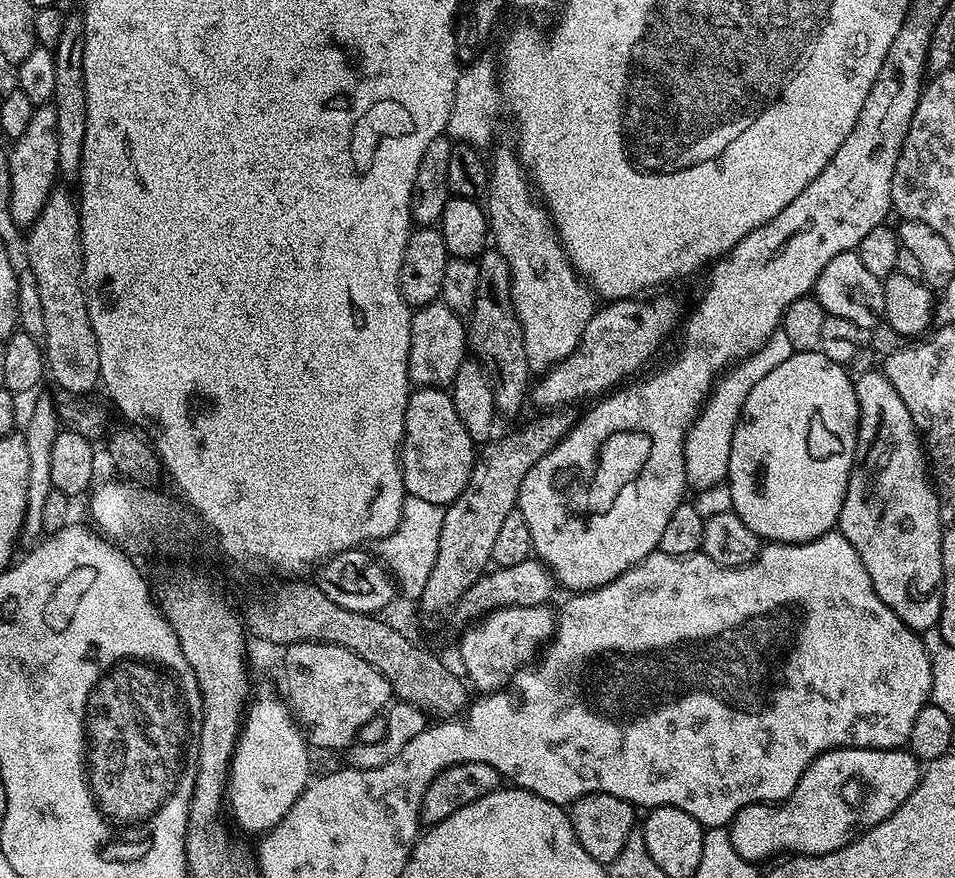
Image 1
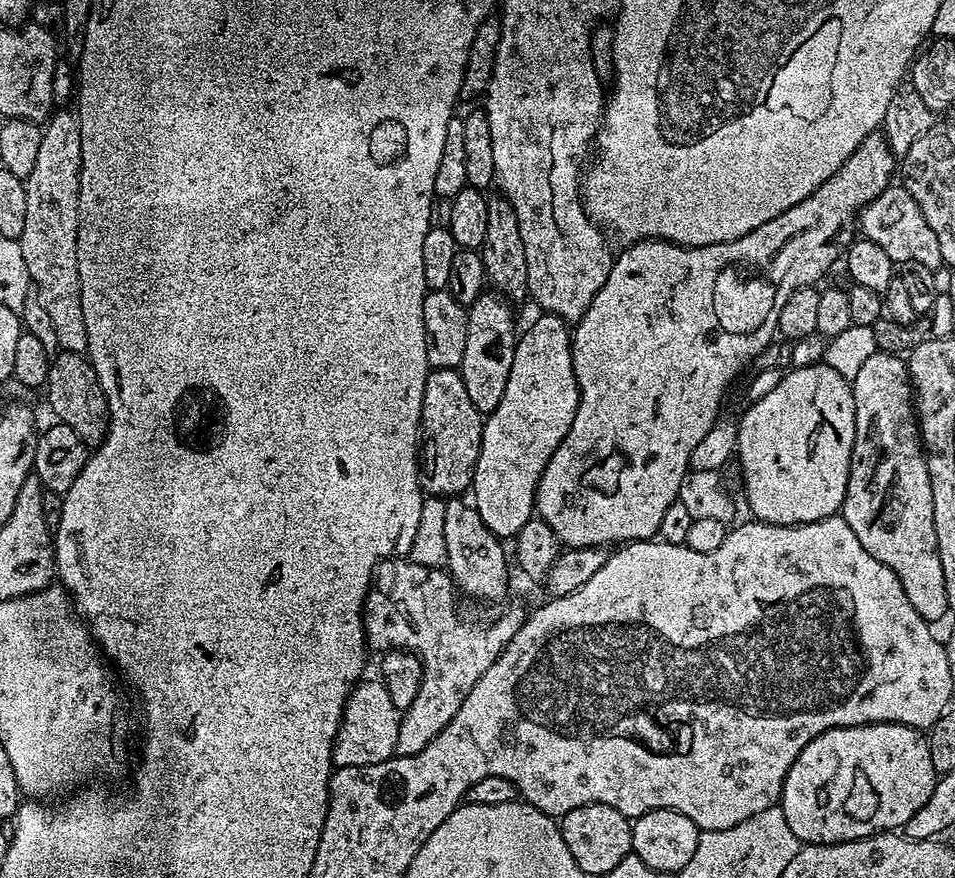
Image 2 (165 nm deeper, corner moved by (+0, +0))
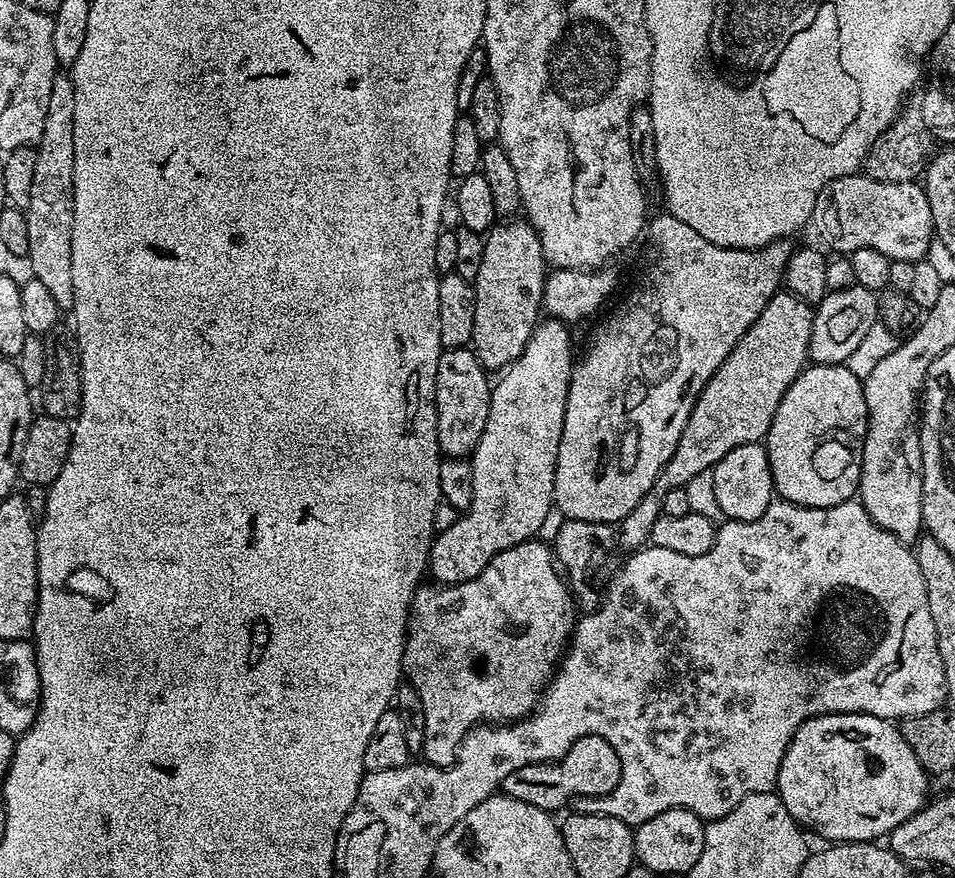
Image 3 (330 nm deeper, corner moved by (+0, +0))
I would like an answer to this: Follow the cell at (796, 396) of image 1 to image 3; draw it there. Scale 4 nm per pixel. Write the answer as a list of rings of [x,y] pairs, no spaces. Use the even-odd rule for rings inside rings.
[[[815,364],[805,367],[800,377],[786,390],[778,410],[774,414],[774,422],[770,422],[770,430],[766,437],[768,449],[768,461],[772,471],[772,486],[775,495],[782,500],[788,500],[792,504],[801,504],[807,508],[829,508],[835,504],[841,504],[853,499],[857,495],[860,486],[860,467],[862,466],[862,450],[864,439],[868,429],[868,411],[866,410],[866,398],[864,397],[864,385],[844,364]]]

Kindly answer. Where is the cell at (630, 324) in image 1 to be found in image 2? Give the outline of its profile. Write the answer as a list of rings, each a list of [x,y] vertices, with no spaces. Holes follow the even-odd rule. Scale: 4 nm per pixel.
[[[540,314],[525,332],[523,329],[519,333],[514,350],[514,366],[510,366],[510,379],[506,381],[502,402],[498,402],[493,412],[487,413],[484,422],[482,446],[470,489],[471,499],[482,522],[486,522],[488,529],[498,538],[515,538],[518,530],[522,530],[522,526],[526,526],[526,522],[533,519],[536,487],[554,450],[558,450],[562,438],[566,438],[574,422],[579,401],[580,387],[576,375],[572,372],[572,349],[566,339],[565,321],[551,314]]]

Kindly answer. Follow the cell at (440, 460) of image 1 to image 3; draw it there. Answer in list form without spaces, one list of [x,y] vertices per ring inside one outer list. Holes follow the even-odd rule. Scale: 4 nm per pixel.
[[[471,347],[445,348],[438,358],[438,374],[436,375],[436,425],[438,426],[438,446],[441,453],[448,458],[468,458],[476,451],[482,438],[482,430],[486,430],[486,418],[492,401],[493,385],[488,384],[489,373],[472,351]]]

